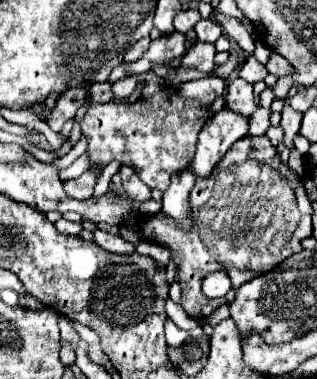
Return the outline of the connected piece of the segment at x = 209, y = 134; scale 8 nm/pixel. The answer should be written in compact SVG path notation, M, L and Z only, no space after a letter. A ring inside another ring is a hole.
M221 109L209 121L205 121L199 139L197 153L191 163L191 169L197 177L209 177L213 167L223 159L225 151L241 137L249 133L249 117Z

